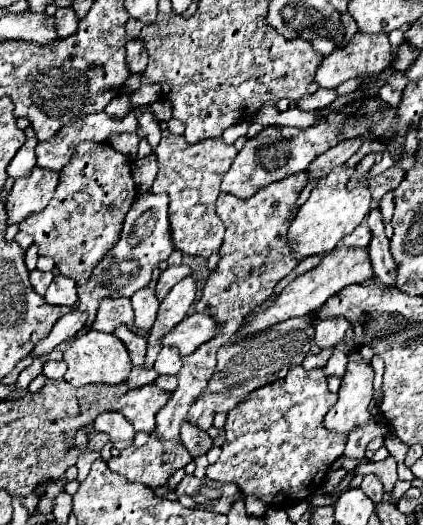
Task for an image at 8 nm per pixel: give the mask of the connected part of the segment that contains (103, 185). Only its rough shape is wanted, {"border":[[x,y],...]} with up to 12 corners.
{"border":[[80,143],[20,223],[78,287],[136,199],[128,157]]}

